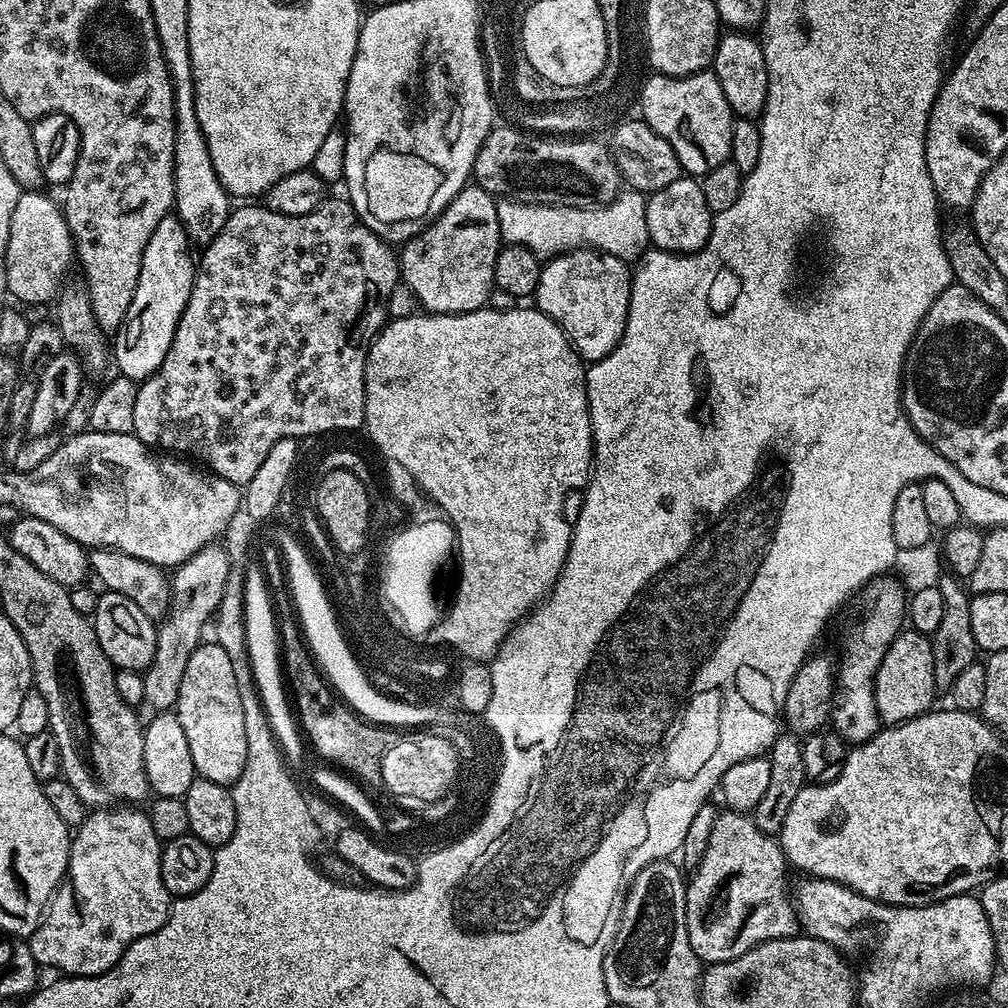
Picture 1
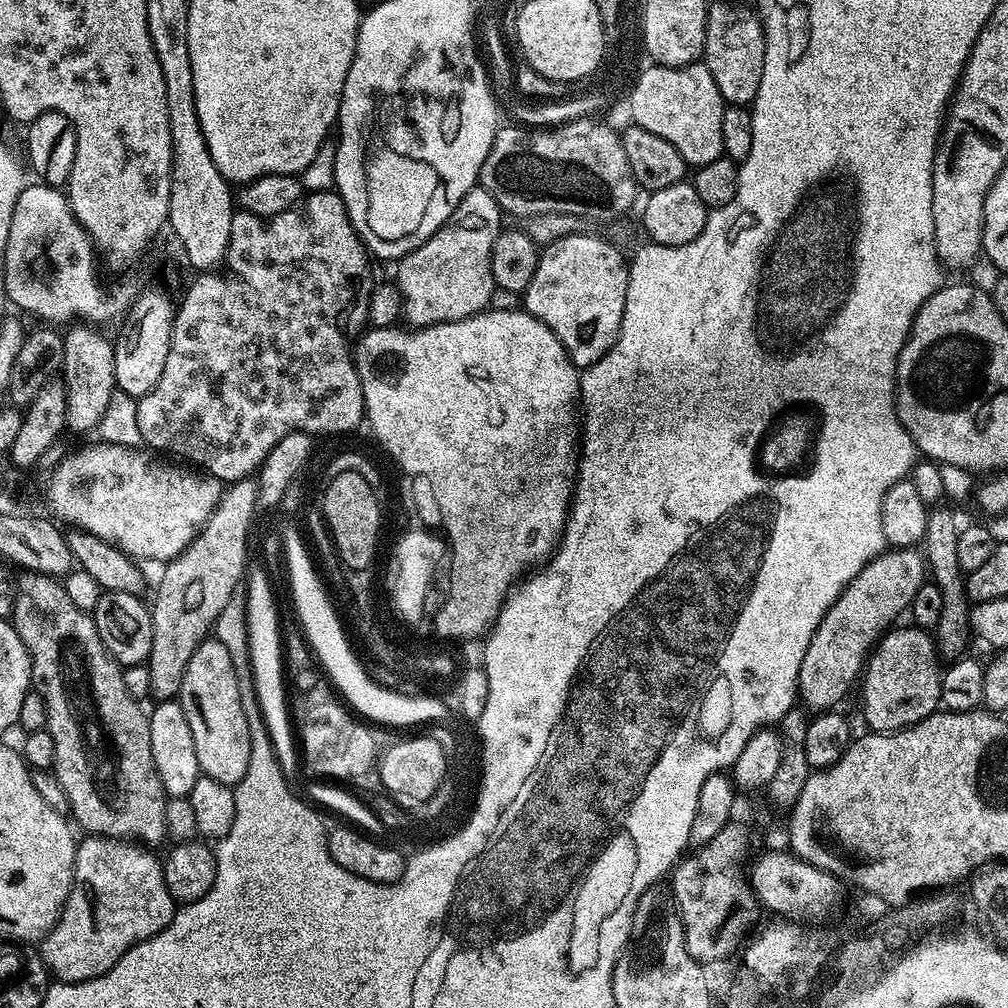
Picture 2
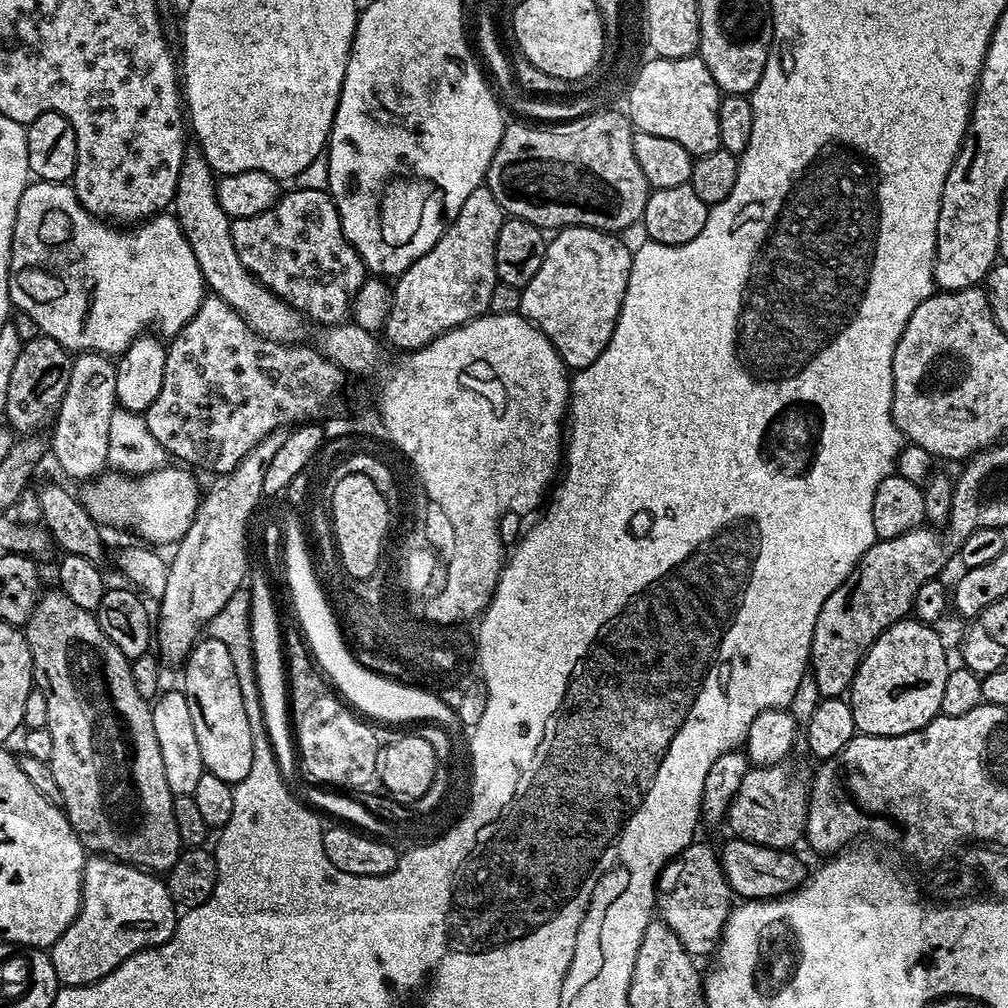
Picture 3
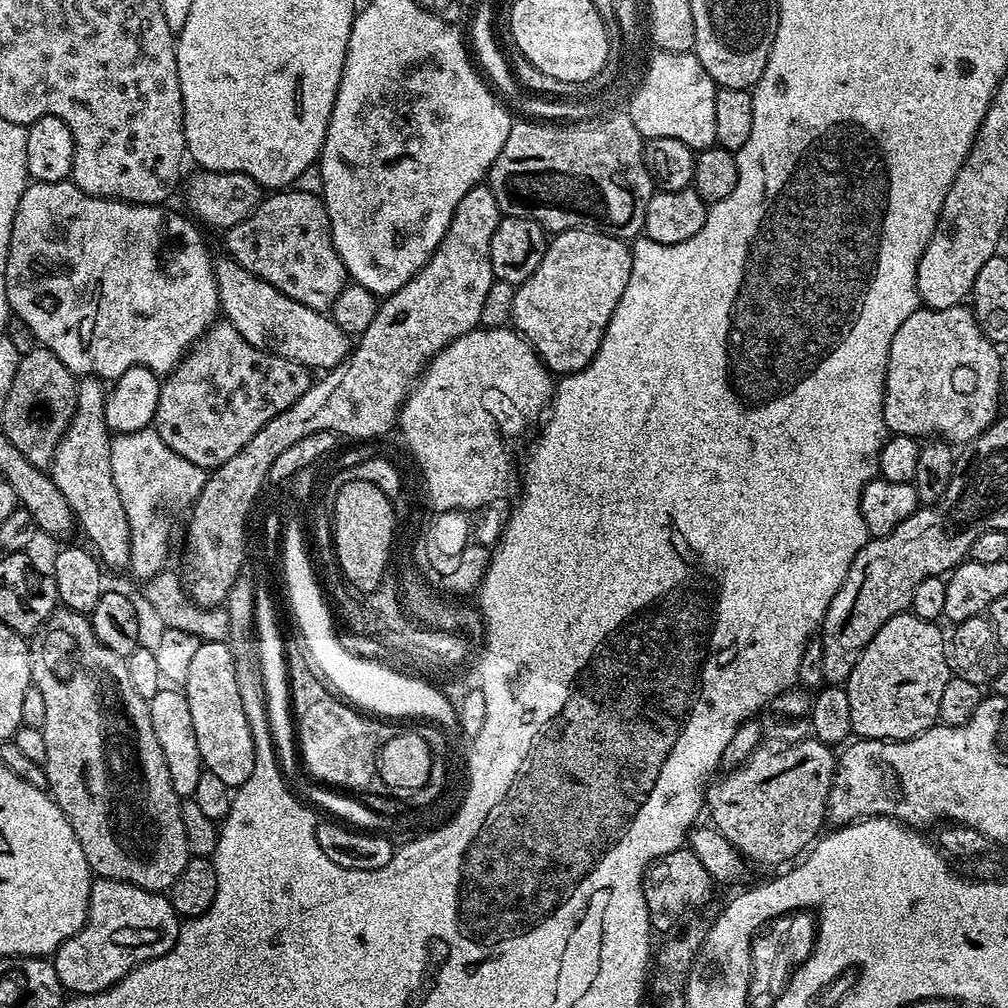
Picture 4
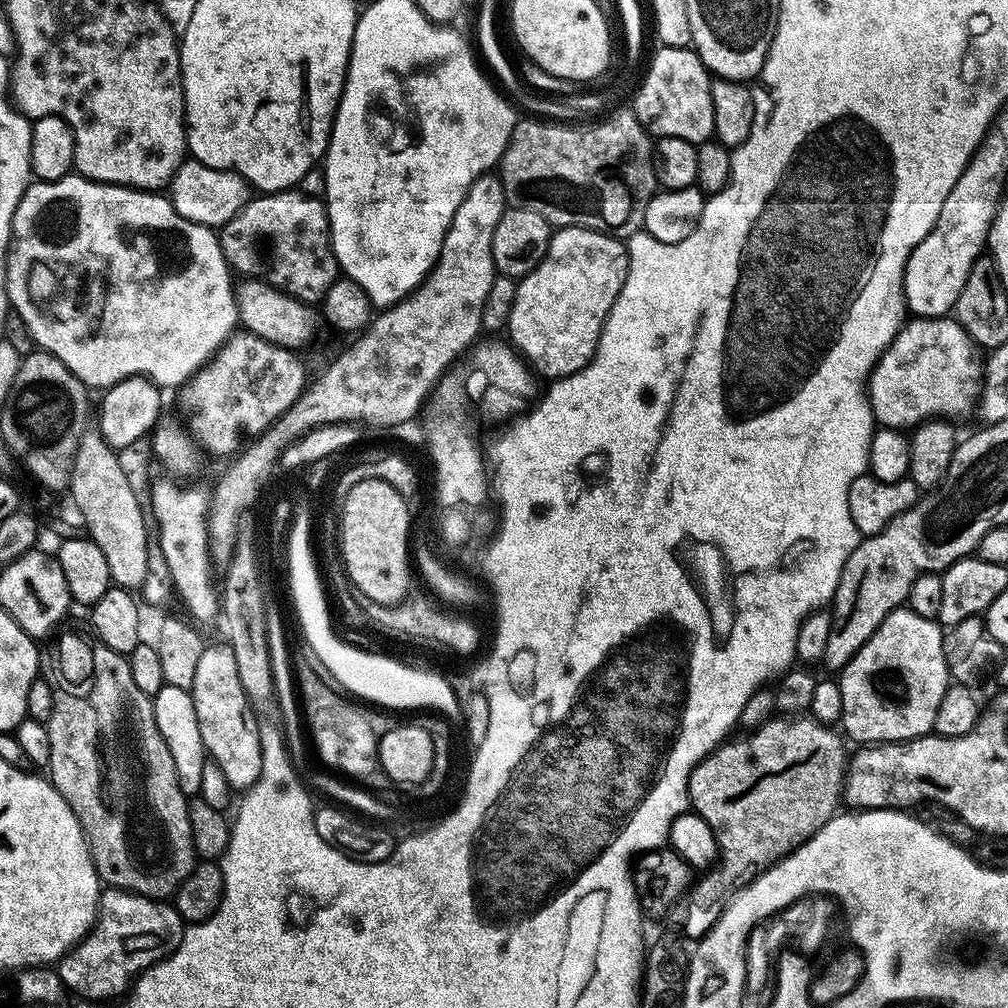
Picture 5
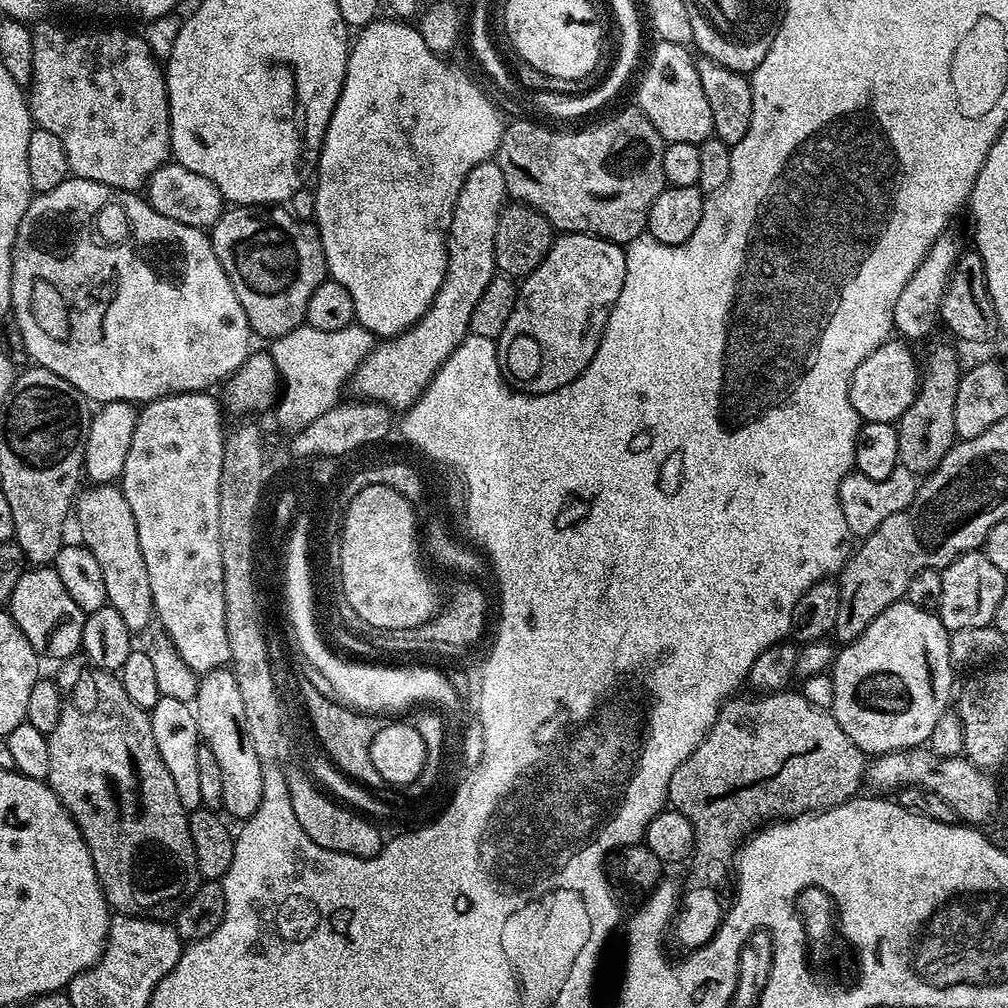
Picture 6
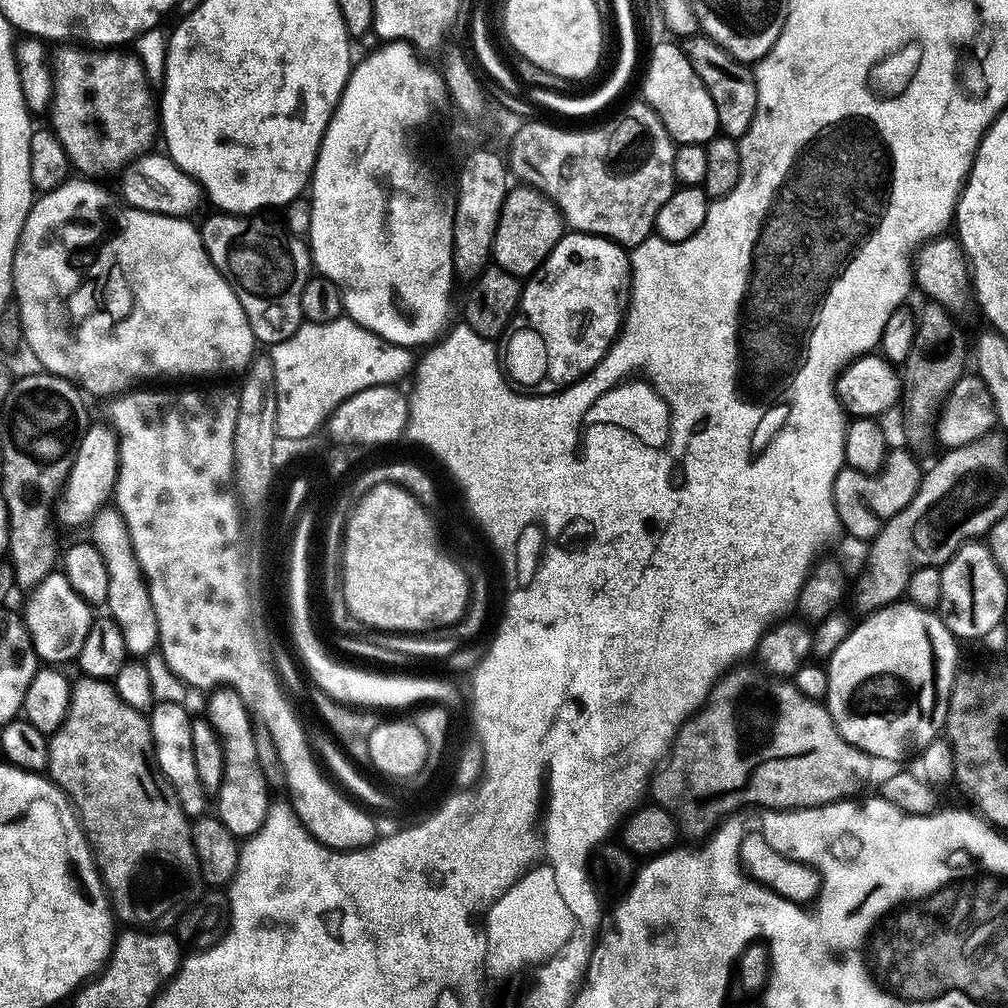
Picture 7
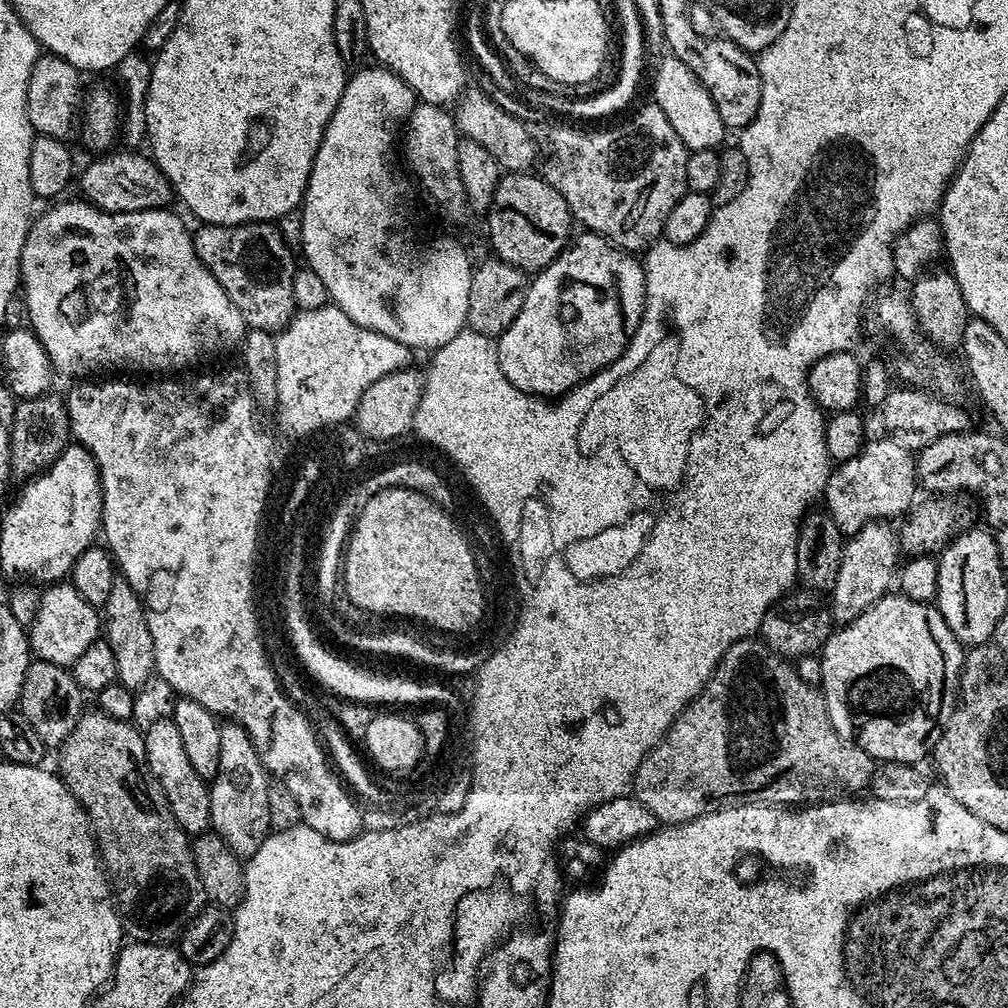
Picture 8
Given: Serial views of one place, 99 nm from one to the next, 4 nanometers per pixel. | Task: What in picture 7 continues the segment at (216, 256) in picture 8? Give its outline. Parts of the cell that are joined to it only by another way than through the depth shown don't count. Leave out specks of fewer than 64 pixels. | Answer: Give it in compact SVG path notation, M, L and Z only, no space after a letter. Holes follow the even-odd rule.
M217 211L212 215L216 216L206 217L204 224L199 225L200 237L214 266L236 291L238 302L242 302L242 310L246 310L246 318L257 341L277 342L290 338L300 325L305 323L302 314L302 290L314 268L307 243L301 237L292 236L279 223L271 224L270 221L260 220L264 218L257 218L252 214L229 214Z

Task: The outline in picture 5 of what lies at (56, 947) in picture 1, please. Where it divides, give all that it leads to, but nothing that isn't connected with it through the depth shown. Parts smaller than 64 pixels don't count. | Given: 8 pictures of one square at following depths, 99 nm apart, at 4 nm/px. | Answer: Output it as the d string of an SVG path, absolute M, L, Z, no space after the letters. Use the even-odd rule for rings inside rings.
M105 887L100 893L100 910L96 925L63 960L59 961L58 971L62 982L69 993L76 995L77 992L88 1000L112 1000L120 995L123 997L133 987L136 977L141 972L145 972L159 960L168 959L182 942L185 927L185 920L176 913L171 903L151 900L149 896L139 896L133 892L123 892L120 888Z

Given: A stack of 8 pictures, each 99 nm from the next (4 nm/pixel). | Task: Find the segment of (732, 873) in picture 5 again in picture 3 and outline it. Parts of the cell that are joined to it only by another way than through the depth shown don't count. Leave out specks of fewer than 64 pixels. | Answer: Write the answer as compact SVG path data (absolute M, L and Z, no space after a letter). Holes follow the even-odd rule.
M781 762L768 767L753 767L746 778L742 778L742 786L738 786L726 817L733 837L781 850L801 843L809 810L810 784L787 766L787 763Z

